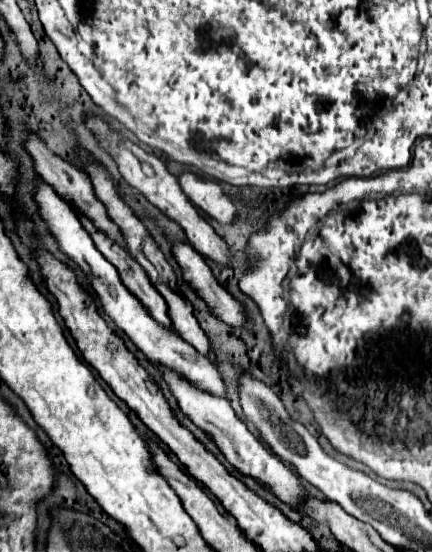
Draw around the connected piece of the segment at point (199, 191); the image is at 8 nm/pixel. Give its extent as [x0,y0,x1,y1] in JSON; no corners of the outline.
[178,170,238,224]

